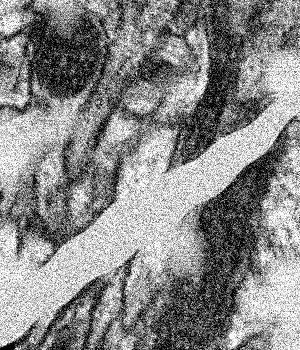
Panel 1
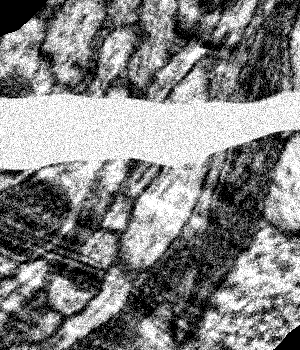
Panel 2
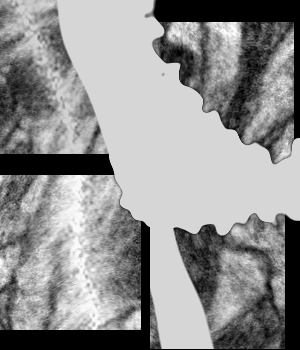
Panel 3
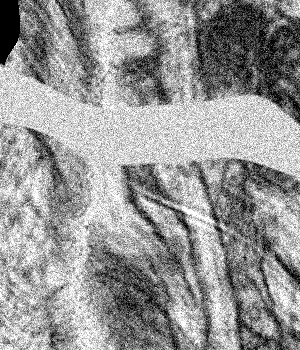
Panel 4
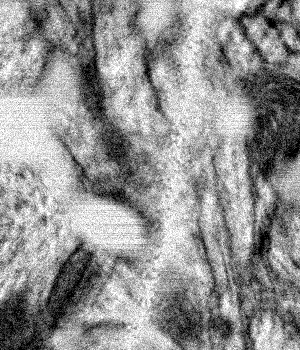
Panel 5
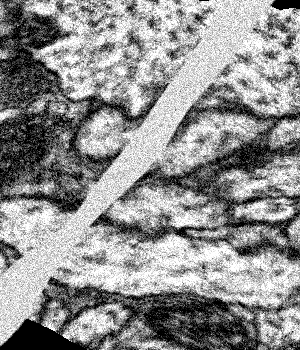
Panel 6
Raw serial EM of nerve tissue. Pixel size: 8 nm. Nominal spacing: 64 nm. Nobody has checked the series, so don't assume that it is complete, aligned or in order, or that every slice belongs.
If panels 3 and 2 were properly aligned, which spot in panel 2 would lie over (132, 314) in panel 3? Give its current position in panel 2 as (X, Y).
(294, 28)

